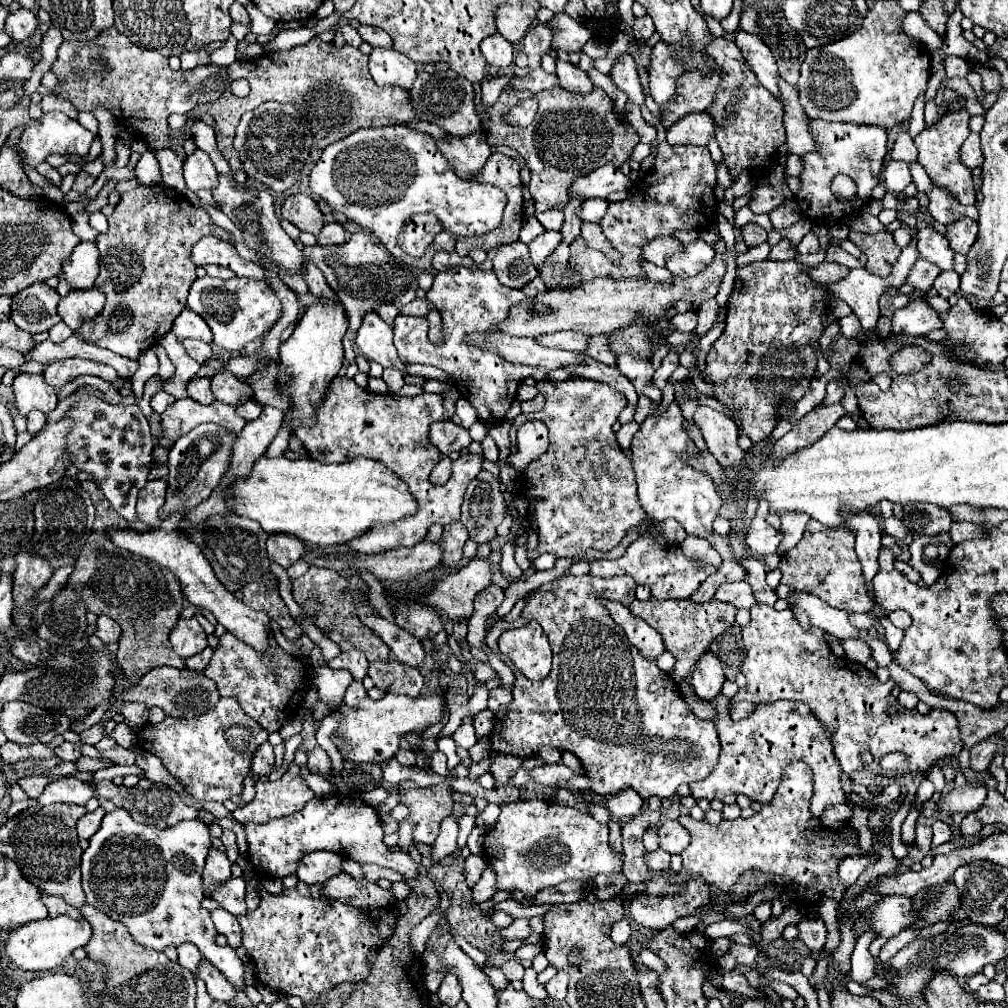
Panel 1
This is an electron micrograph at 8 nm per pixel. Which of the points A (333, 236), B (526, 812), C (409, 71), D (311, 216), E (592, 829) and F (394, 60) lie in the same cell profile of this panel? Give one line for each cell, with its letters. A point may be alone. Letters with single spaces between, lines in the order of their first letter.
A
B E
C F
D

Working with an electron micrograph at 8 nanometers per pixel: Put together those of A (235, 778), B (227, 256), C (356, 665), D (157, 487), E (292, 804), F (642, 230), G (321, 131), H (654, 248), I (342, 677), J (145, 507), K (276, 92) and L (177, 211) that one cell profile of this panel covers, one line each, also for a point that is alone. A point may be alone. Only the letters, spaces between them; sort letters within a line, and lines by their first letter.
A
B
C
D J
E
F
G K
H
I
L

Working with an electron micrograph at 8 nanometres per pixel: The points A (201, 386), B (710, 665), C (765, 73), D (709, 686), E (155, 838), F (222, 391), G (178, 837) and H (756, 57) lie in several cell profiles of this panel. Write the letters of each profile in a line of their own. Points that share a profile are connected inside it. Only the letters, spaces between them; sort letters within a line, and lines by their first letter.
A
B D
C H
E G
F

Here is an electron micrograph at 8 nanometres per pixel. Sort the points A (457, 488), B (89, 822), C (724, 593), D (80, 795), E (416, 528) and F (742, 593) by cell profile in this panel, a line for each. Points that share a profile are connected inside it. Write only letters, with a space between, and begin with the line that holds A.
A E
B
C F
D

